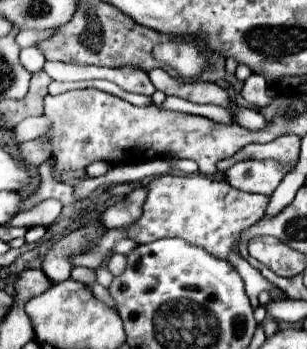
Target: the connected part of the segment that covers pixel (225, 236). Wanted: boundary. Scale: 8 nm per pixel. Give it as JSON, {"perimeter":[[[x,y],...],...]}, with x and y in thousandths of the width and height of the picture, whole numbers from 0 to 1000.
{"perimeter":[[[658,496],[638,501],[528,501],[482,524],[482,564],[463,587],[463,616],[423,645],[404,645],[391,656],[410,662],[417,685],[443,696],[495,696],[502,685],[528,679],[580,679],[606,685],[625,702],[645,702],[671,713],[691,736],[730,742],[788,794],[801,817],[801,845],[821,868],[821,880],[840,880],[840,845],[853,834],[873,834],[893,854],[925,860],[928,842],[912,840],[879,805],[866,805],[840,771],[827,771],[782,725],[775,725],[775,679],[788,662],[801,662],[814,645],[827,645],[840,628],[853,628],[866,605],[873,564],[801,553],[782,542],[749,536],[736,519],[691,519]]]}

